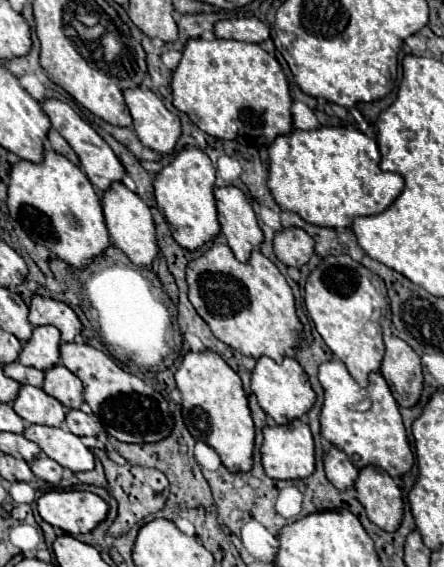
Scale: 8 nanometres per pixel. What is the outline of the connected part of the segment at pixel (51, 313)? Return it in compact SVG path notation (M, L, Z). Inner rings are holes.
M33 296L29 308L29 322L33 326L55 326L61 330L63 342L73 342L81 334L81 322L77 314L63 302L43 296Z

